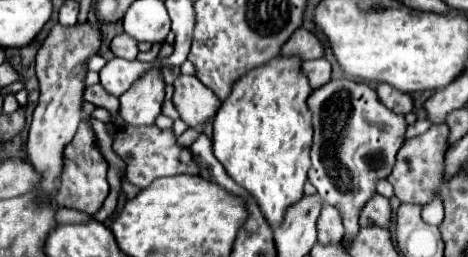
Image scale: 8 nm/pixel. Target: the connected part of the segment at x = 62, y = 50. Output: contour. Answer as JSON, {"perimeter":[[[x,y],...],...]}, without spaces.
{"perimeter":[[[54,24],[42,46],[36,54],[36,76],[40,82],[40,102],[34,110],[34,118],[28,134],[28,160],[44,176],[42,192],[54,192],[58,186],[58,176],[62,174],[62,158],[68,140],[74,138],[78,124],[84,120],[82,102],[84,102],[84,78],[88,72],[88,58],[98,54],[102,42],[102,32],[98,26],[74,24],[62,26]]]}

